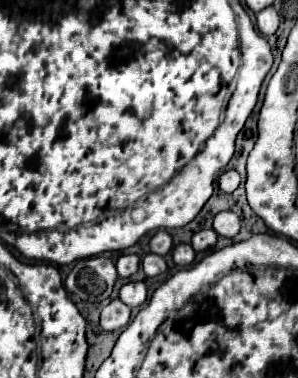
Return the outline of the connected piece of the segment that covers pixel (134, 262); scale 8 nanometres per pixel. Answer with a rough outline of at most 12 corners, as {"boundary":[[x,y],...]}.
{"boundary":[[124,254],[116,262],[118,276],[130,278],[140,266],[136,254]]}

